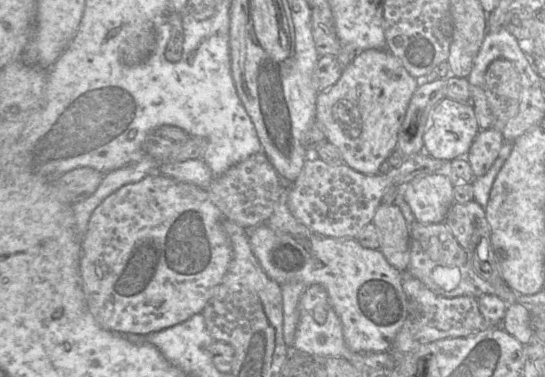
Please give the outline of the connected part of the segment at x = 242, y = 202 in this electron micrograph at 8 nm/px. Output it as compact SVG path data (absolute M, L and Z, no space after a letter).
M261 151L235 164L221 176L214 177L206 190L225 220L253 229L272 215L280 194L280 182L275 168Z

